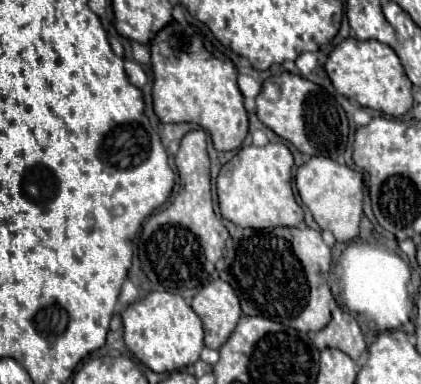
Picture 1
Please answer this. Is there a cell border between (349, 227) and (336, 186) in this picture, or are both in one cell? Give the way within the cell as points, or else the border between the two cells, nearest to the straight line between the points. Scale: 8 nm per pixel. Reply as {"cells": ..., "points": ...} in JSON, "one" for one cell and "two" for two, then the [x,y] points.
{"cells":"one","points":[[344,207]]}

